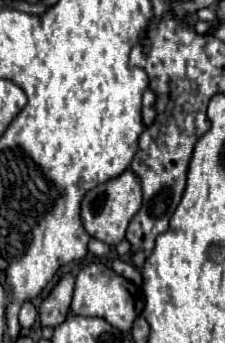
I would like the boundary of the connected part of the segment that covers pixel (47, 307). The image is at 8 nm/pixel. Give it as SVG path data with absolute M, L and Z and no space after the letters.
M65 273L39 307L41 325L55 327L55 325L63 323L67 319L67 309L71 305L71 297L73 297L73 275Z

